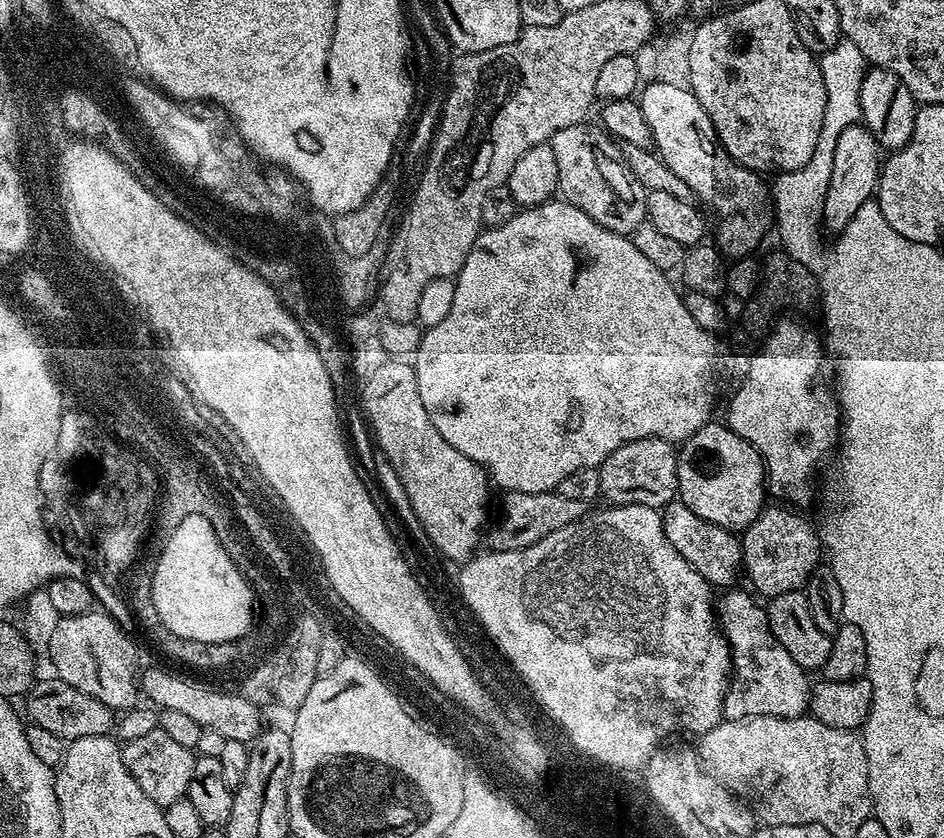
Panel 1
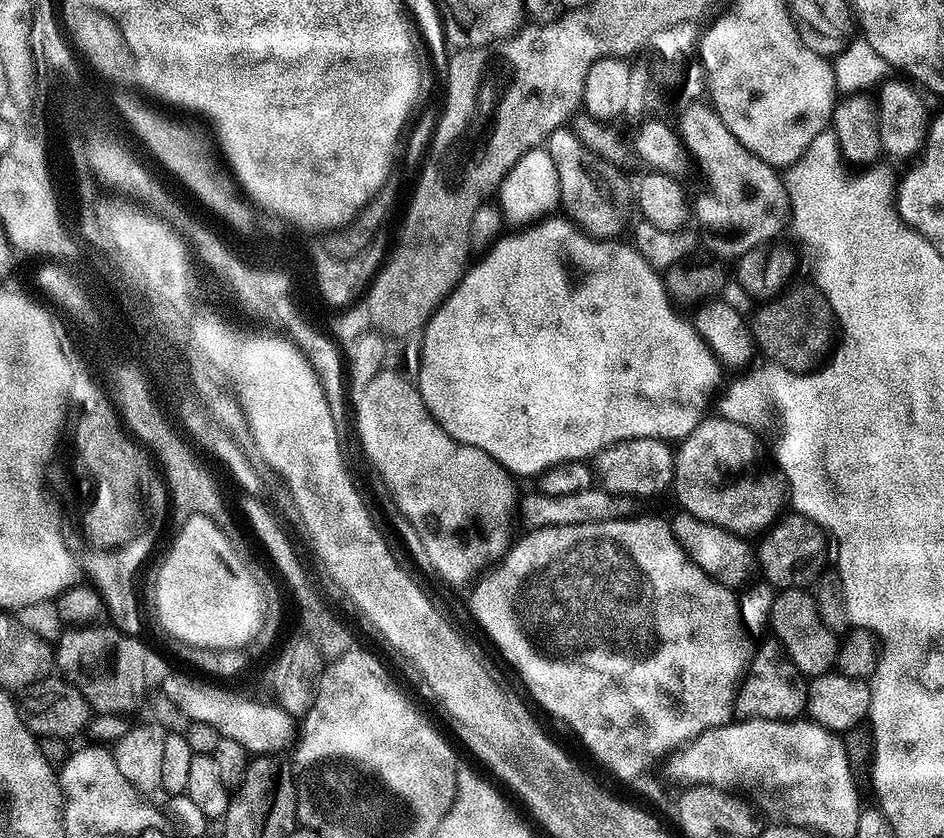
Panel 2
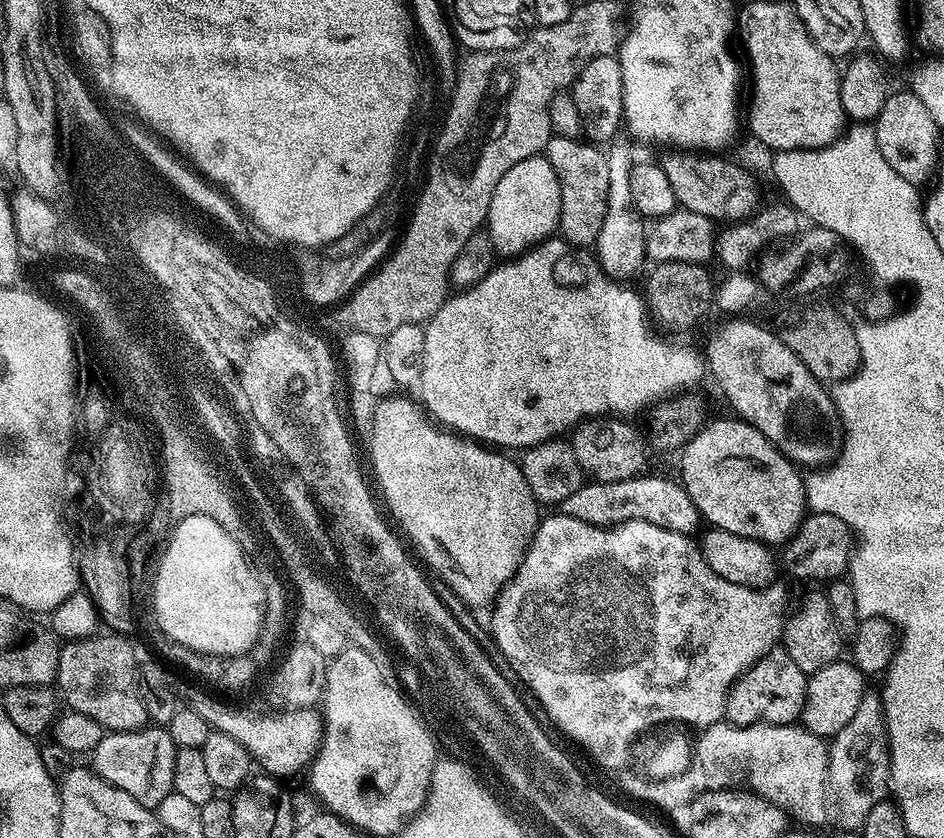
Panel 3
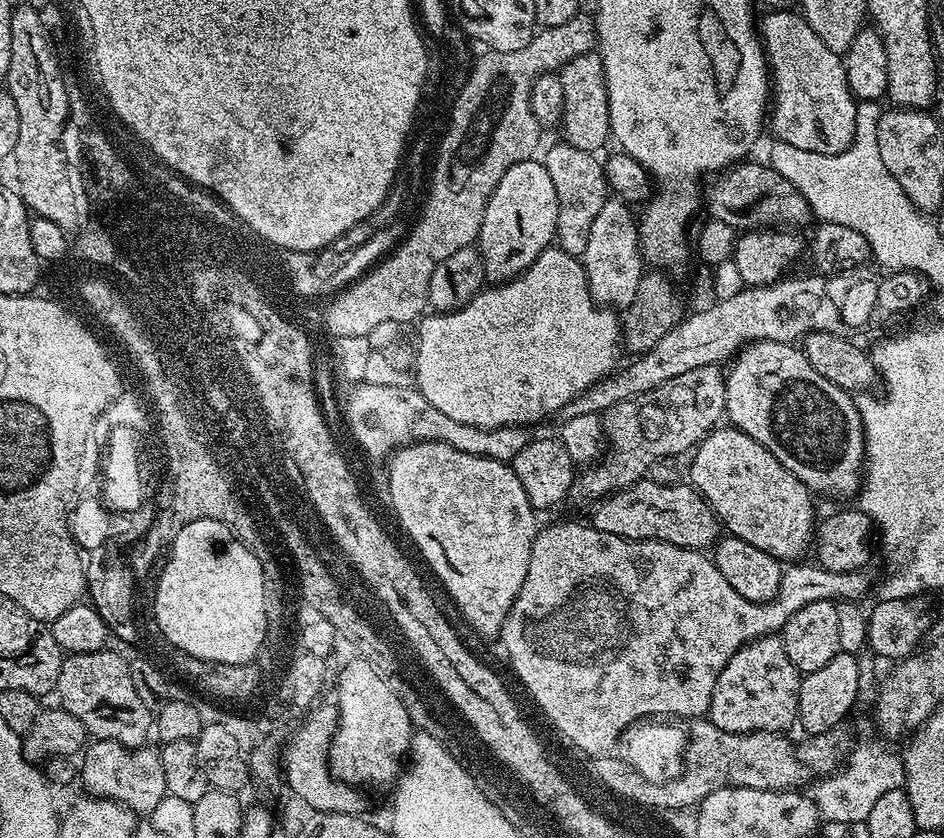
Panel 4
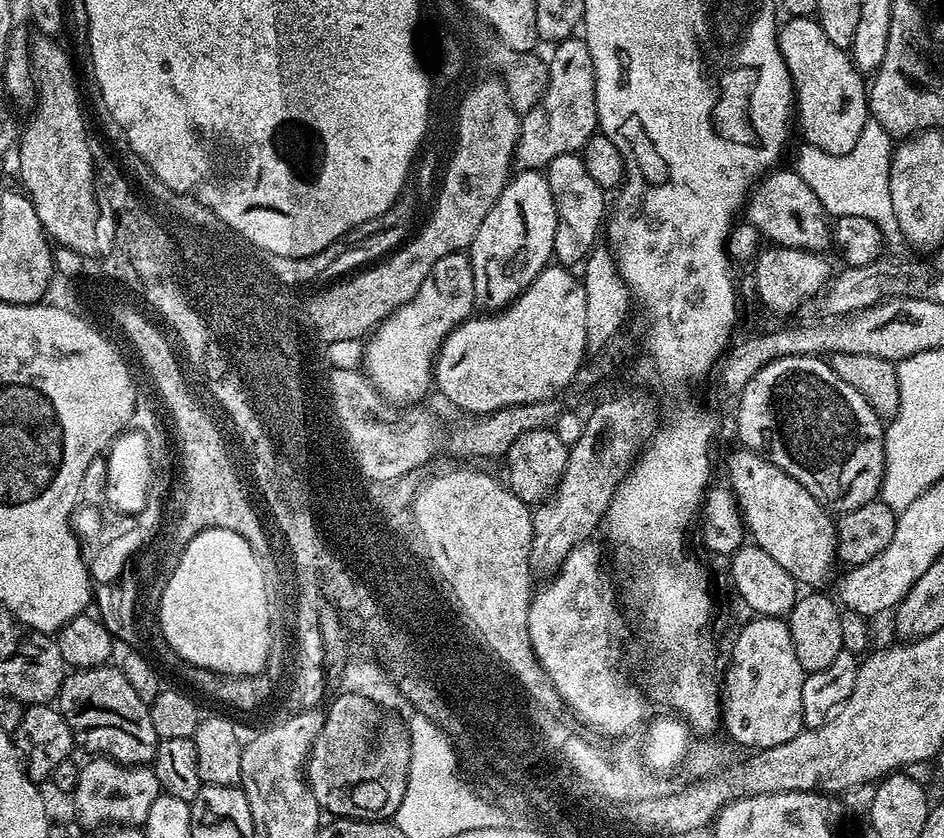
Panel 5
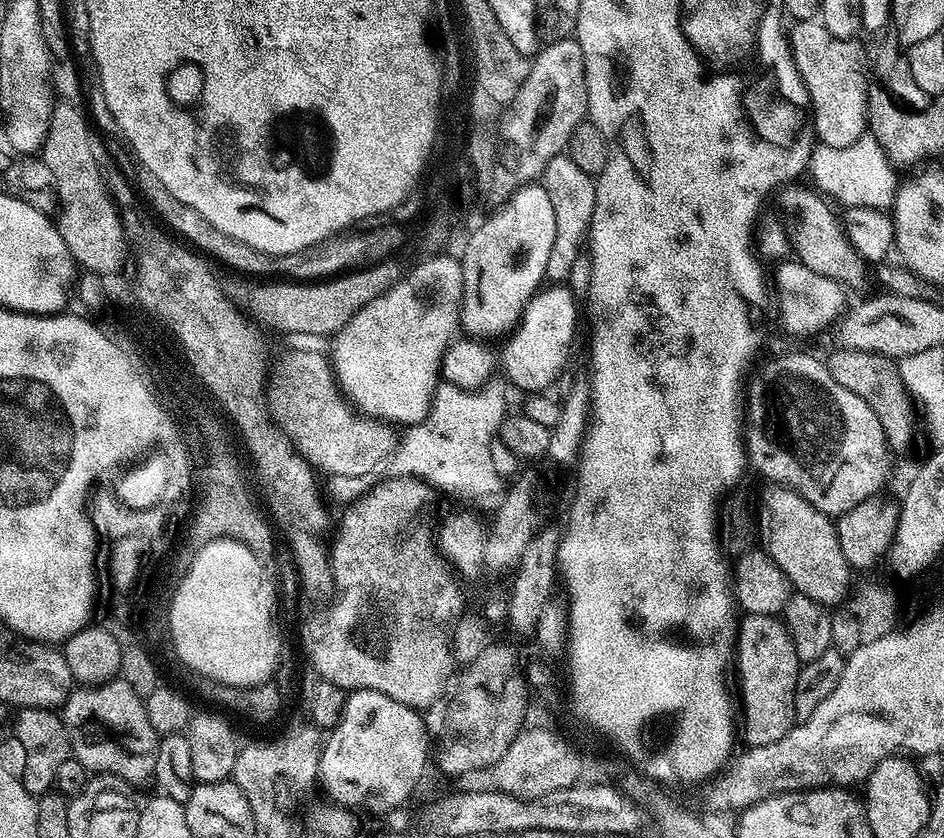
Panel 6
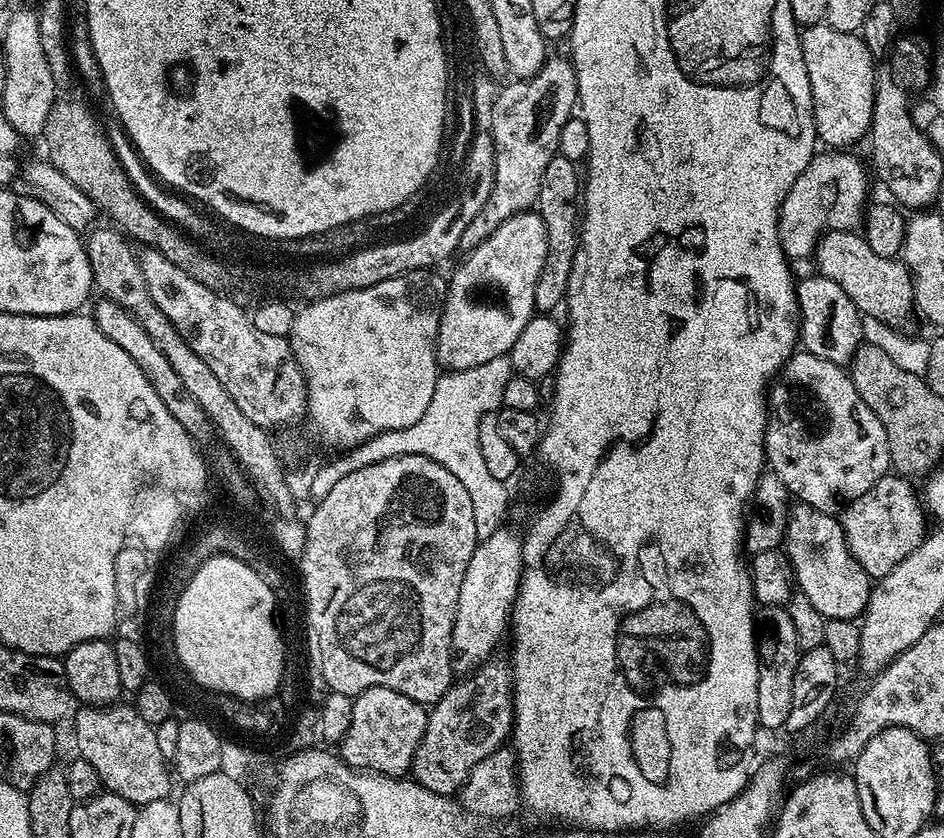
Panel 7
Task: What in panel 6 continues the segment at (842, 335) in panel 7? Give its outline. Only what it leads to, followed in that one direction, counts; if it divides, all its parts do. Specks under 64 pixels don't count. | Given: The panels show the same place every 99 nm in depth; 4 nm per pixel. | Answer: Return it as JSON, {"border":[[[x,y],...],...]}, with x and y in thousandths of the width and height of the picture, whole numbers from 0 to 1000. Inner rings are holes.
{"border":[[[835,308],[823,314],[822,344],[820,339],[820,363],[826,366],[826,387],[839,401],[864,401],[885,388],[895,376],[895,345],[888,337],[871,327],[862,327],[854,316]]]}

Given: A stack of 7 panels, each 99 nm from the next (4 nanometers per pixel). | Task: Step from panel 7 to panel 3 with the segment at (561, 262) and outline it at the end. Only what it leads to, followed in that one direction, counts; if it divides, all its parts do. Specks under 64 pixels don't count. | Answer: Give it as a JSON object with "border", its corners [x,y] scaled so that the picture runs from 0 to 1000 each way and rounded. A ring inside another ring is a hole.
{"border":[[[585,161],[575,185],[581,187],[593,223],[592,280],[603,291],[611,294],[630,292],[639,261],[643,253],[643,232],[646,228],[645,187],[636,183],[630,171]]]}

